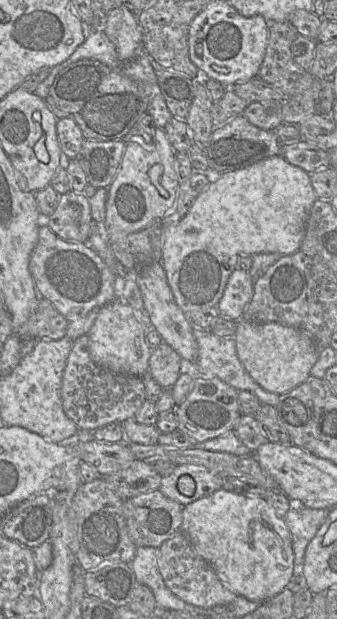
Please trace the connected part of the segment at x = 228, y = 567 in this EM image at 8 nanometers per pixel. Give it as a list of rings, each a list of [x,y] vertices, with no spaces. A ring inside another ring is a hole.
[[[220,488],[214,493],[199,498],[182,508],[182,523],[180,531],[186,535],[195,552],[212,566],[221,582],[238,596],[243,596],[248,600],[262,603],[274,597],[287,588],[287,585],[293,576],[294,552],[292,548],[290,532],[284,520],[276,515],[273,507],[268,504],[262,497],[247,497]]]

